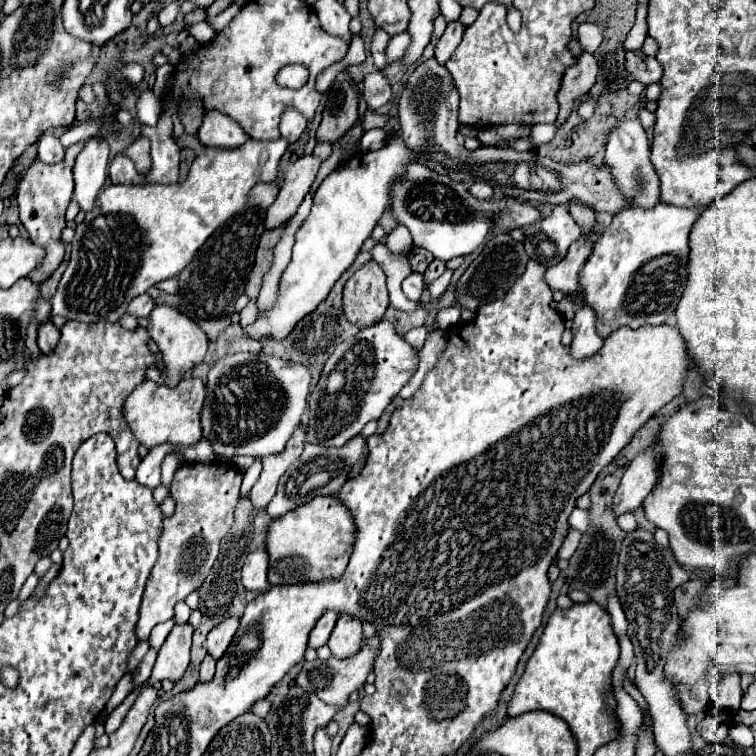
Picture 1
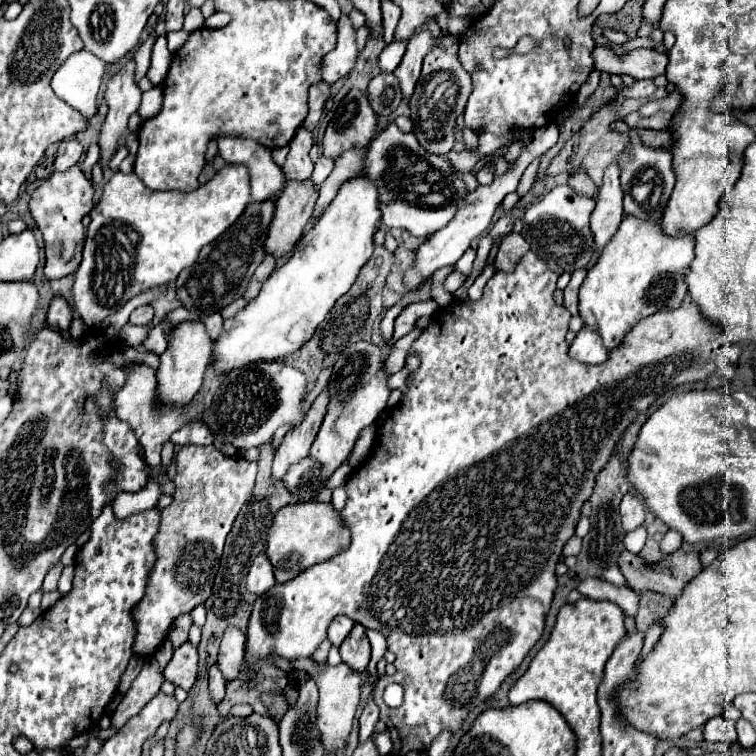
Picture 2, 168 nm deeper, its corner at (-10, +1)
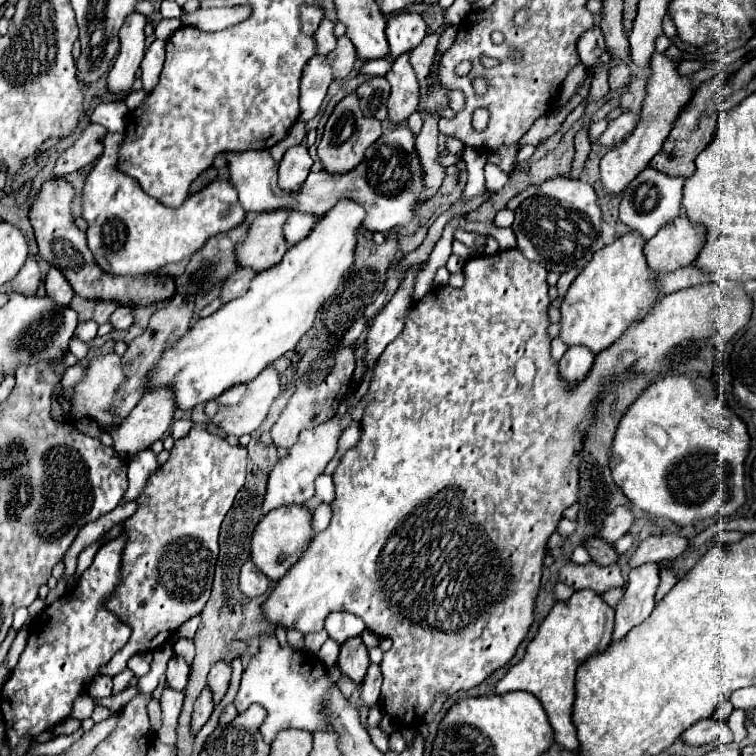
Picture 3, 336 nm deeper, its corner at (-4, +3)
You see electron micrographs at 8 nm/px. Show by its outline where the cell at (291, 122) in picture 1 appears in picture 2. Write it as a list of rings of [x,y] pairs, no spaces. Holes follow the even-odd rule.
[[[299,127],[295,137],[289,143],[289,155],[283,165],[285,179],[309,179],[313,171],[313,161],[309,159],[309,149],[313,147],[313,135],[305,127]]]

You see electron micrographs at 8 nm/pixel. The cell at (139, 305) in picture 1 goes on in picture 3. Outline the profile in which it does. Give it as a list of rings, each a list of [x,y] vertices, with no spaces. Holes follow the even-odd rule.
[[[117,307],[115,313],[109,317],[109,323],[113,325],[113,329],[121,331],[121,329],[129,329],[133,323],[133,309],[131,307]]]

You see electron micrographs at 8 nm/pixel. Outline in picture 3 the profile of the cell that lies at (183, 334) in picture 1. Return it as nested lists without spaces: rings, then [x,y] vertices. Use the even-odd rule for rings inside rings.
[[[157,389],[157,391],[149,391],[143,395],[143,399],[135,405],[135,409],[127,415],[127,419],[117,425],[111,433],[113,437],[113,451],[121,461],[133,459],[139,451],[149,449],[157,439],[161,439],[165,435],[165,431],[171,425],[173,419],[173,401],[171,401],[171,393],[169,389]]]

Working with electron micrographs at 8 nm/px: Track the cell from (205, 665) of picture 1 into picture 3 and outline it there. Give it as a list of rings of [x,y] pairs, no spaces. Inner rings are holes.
[[[205,687],[203,693],[199,695],[199,699],[195,701],[195,709],[193,709],[193,717],[191,717],[193,735],[197,735],[203,729],[203,725],[207,723],[211,713],[213,713],[213,699],[209,697],[209,689]]]

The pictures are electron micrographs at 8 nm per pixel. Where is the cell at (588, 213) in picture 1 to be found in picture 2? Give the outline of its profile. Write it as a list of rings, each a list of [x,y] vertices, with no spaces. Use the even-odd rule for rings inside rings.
[[[575,173],[569,179],[569,187],[573,191],[577,191],[579,195],[587,195],[587,197],[593,197],[593,199],[597,197],[597,191],[599,191],[599,187],[587,175],[583,175],[583,173]]]

